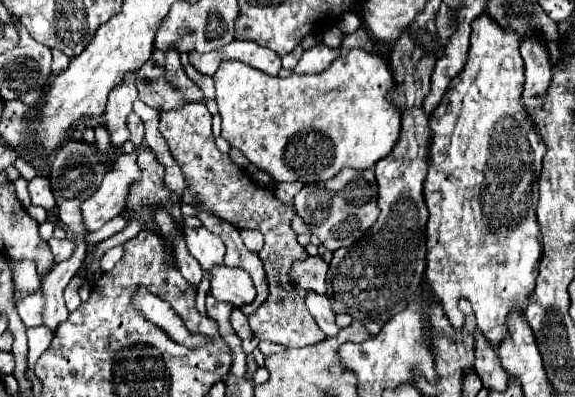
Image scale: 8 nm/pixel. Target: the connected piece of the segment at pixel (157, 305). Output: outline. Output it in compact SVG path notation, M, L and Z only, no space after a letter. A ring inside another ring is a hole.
M139 287L135 291L135 297L131 297L131 307L135 311L139 311L147 321L151 321L159 329L163 329L169 335L169 339L173 339L175 343L179 343L179 345L183 345L187 349L195 349L199 345L209 343L209 339L205 335L189 333L187 327L185 327L185 323L171 309L171 305L167 301L159 299L157 295L149 293L143 287Z

